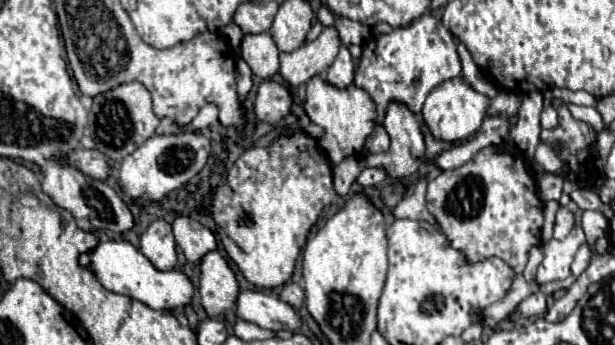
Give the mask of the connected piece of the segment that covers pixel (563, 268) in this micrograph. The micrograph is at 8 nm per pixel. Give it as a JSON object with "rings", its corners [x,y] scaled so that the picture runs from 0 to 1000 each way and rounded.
{"rings":[[[935,655],[928,678],[919,696],[896,696],[886,707],[886,748],[873,777],[873,817],[899,817],[899,812],[915,812],[928,794],[925,771],[932,759],[935,730],[941,713],[951,701],[951,678],[945,655]]]}

